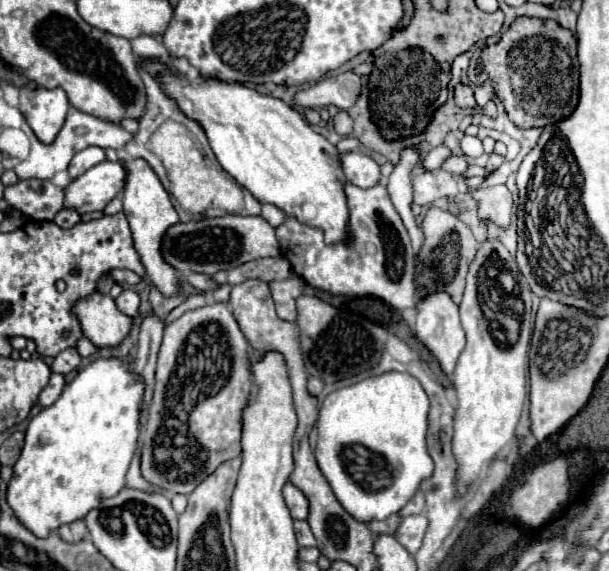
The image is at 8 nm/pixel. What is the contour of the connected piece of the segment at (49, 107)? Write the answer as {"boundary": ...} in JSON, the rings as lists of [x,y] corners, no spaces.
{"boundary":[[[30,81],[20,89],[20,111],[42,143],[52,143],[70,109],[62,89],[44,89]]]}

